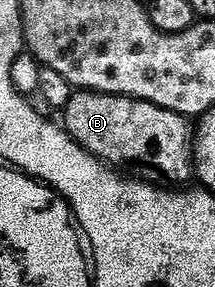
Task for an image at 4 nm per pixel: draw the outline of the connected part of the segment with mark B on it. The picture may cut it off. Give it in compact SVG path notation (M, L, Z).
M77 91L63 110L63 117L65 132L98 159L110 157L133 165L150 165L169 181L185 181L194 176L191 125L175 111L130 97Z

